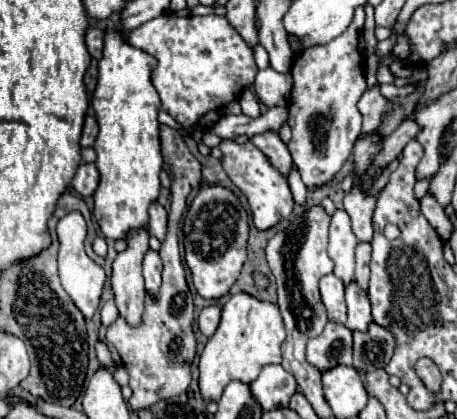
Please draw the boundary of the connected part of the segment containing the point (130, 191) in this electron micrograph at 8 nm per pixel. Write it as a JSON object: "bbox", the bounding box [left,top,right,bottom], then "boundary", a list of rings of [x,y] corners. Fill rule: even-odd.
{"bbox":[92,29,164,239],"boundary":[[[116,29],[104,31],[104,53],[98,61],[98,87],[92,97],[92,109],[96,113],[96,121],[100,133],[94,143],[94,151],[98,155],[96,167],[100,171],[100,185],[94,193],[94,217],[108,239],[124,239],[126,233],[134,227],[146,227],[148,223],[148,207],[158,199],[160,193],[160,171],[164,159],[160,155],[160,123],[158,109],[160,97],[152,85],[152,71],[156,67],[156,59],[146,51],[132,47],[126,37]]]}

